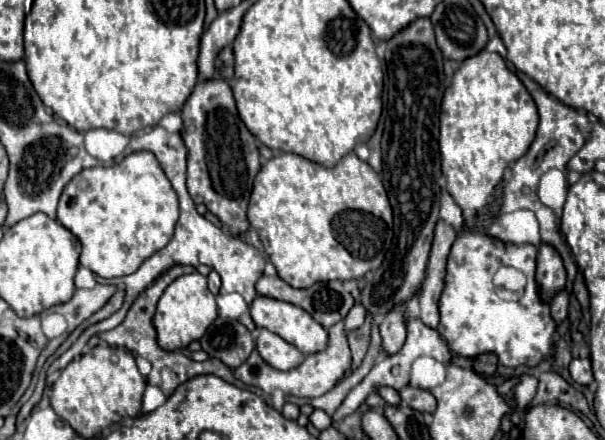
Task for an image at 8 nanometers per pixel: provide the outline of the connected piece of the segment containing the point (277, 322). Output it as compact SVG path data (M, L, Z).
M257 296L251 304L251 318L257 328L265 328L299 348L305 356L327 348L327 330L303 308L289 302Z

